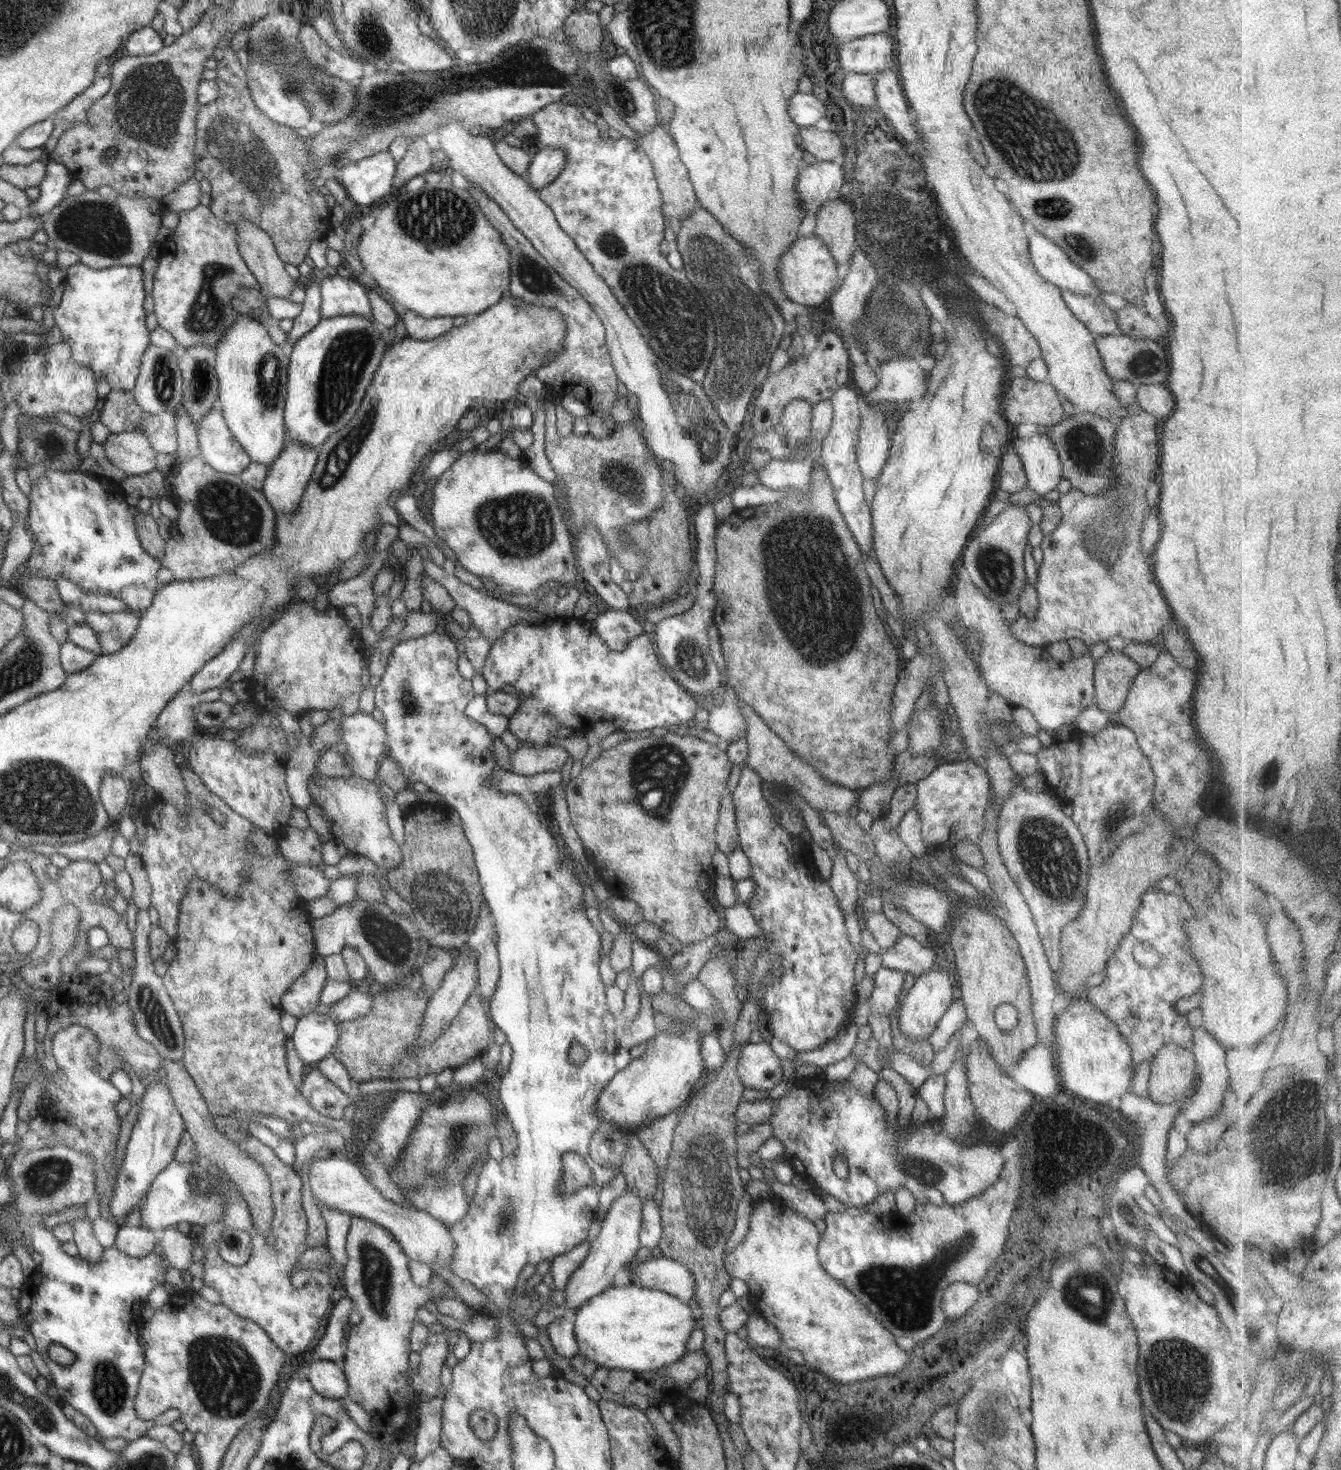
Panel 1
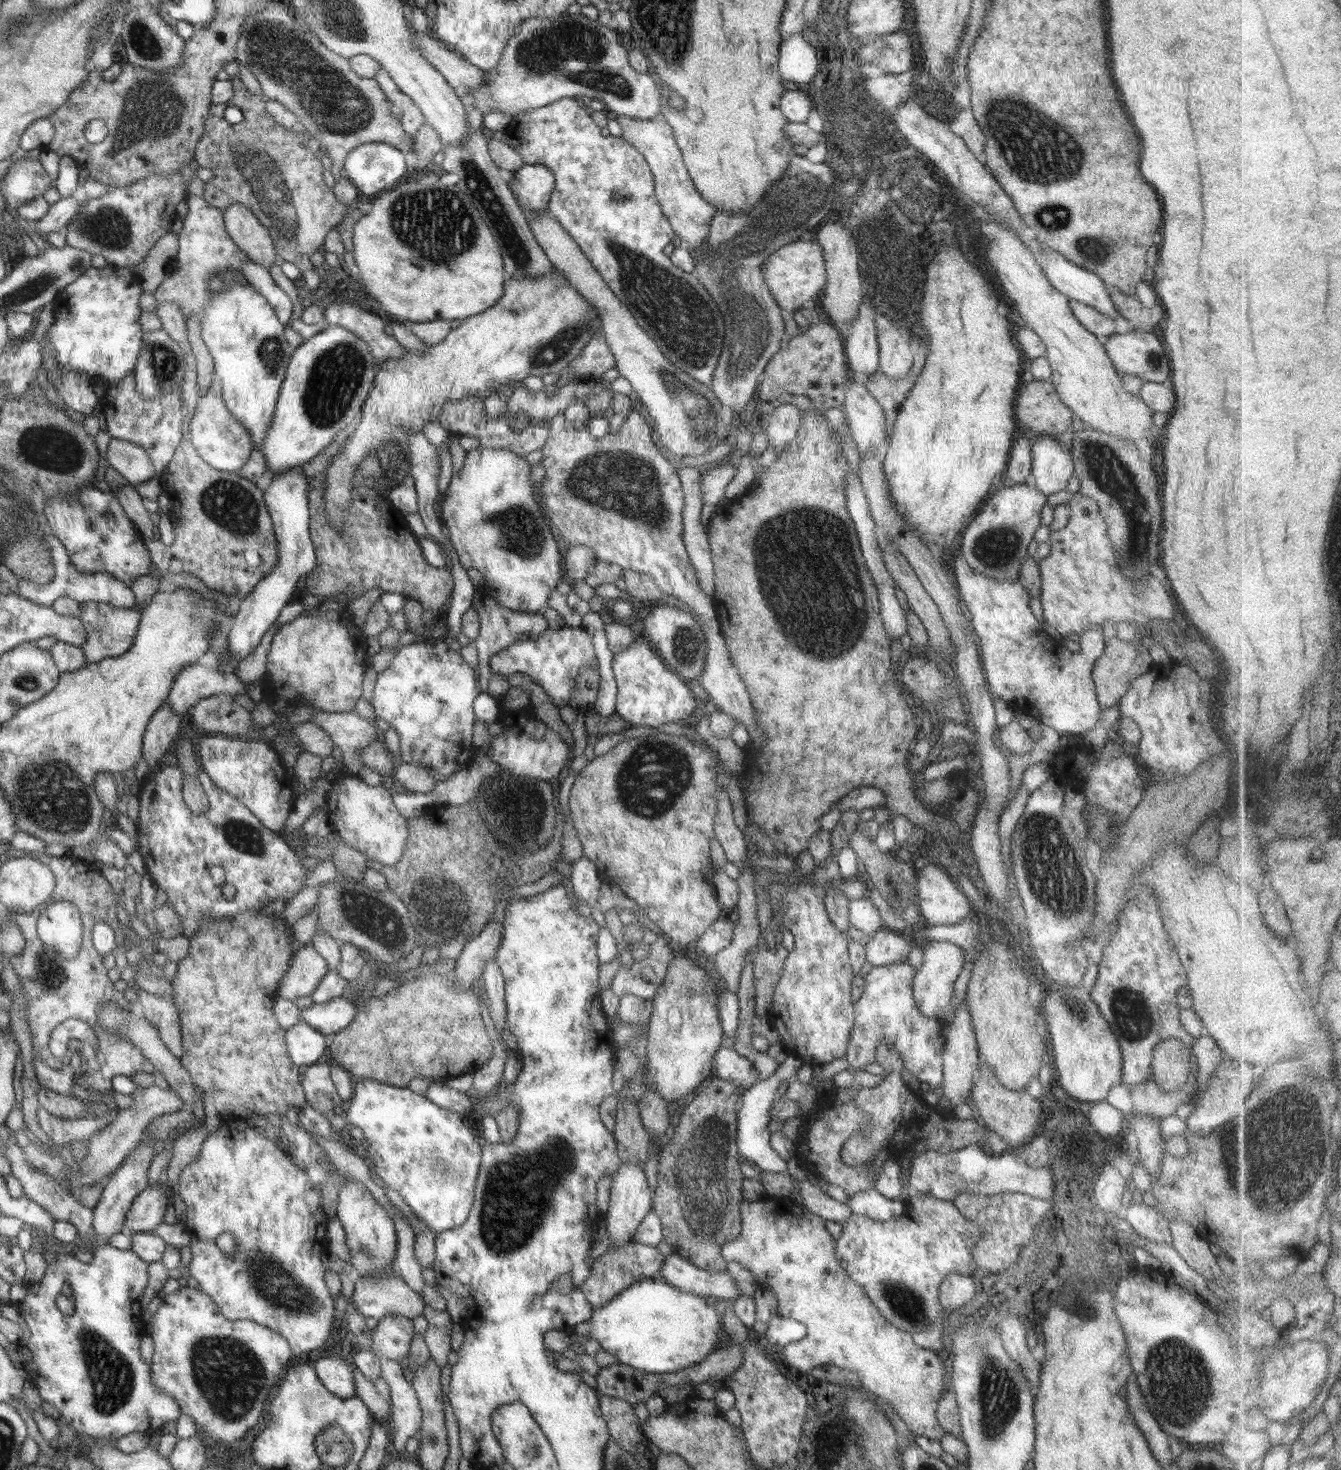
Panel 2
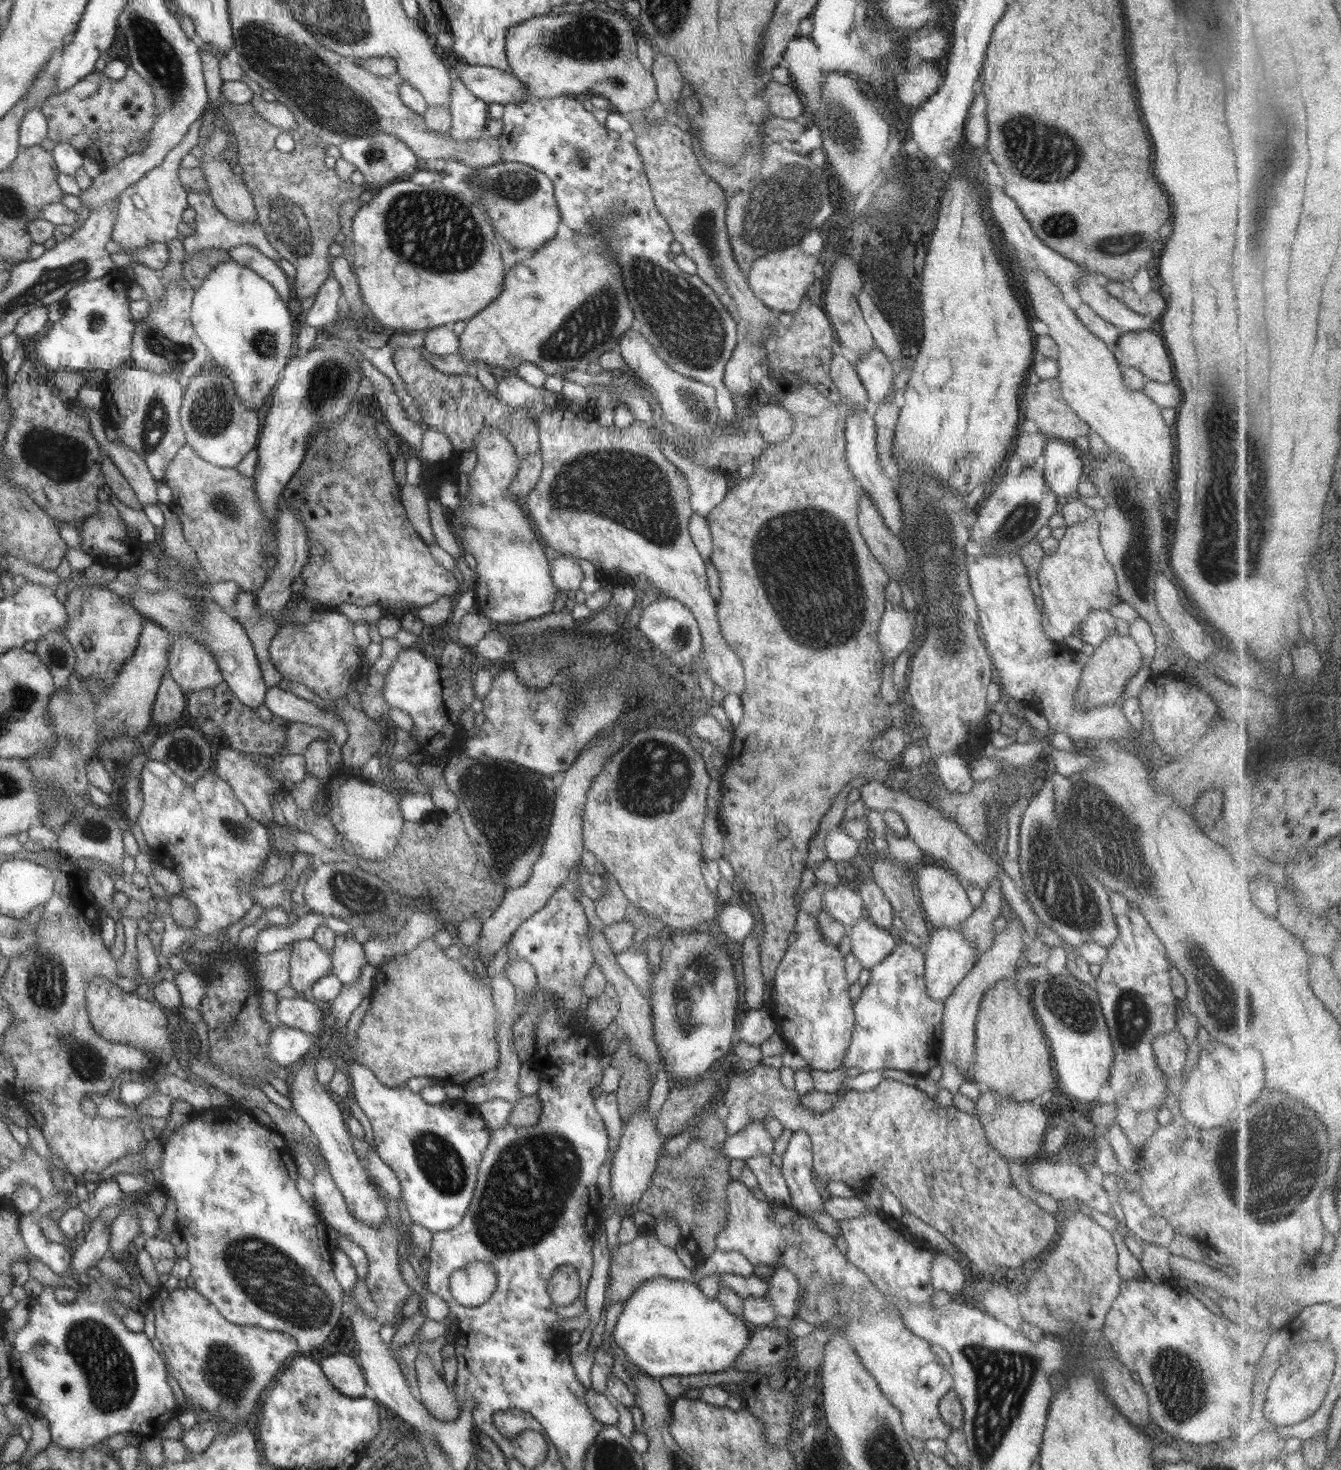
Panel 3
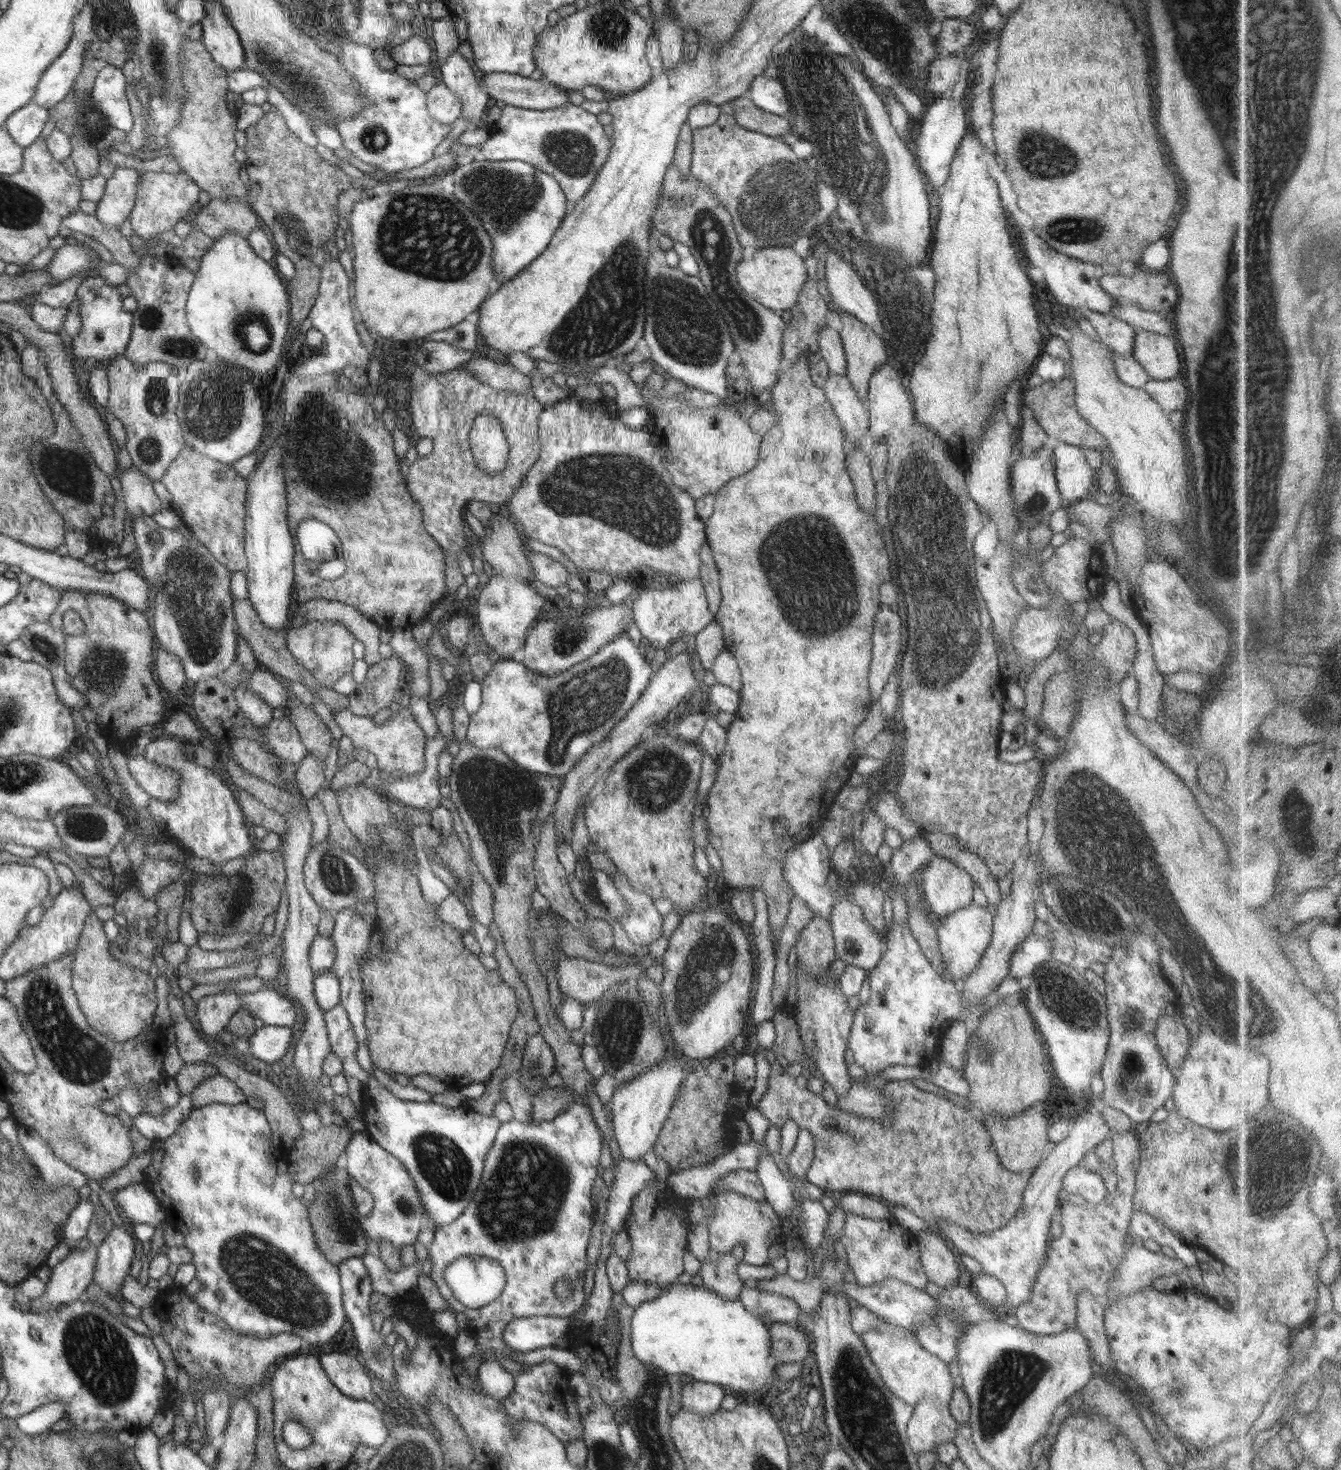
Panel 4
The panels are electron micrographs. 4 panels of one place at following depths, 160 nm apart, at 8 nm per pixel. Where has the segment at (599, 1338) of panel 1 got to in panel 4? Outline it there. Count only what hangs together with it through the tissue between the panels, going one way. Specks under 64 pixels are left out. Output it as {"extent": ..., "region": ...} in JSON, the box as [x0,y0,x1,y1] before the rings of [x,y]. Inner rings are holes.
{"extent":[630,1282,778,1392],"region":[[[680,1282],[661,1287],[655,1299],[643,1302],[634,1309],[630,1323],[630,1340],[634,1356],[668,1374],[689,1374],[696,1381],[712,1383],[738,1392],[760,1392],[772,1382],[778,1362],[771,1356],[769,1325],[763,1319],[746,1310],[739,1300],[720,1298],[705,1286],[699,1287]]]}

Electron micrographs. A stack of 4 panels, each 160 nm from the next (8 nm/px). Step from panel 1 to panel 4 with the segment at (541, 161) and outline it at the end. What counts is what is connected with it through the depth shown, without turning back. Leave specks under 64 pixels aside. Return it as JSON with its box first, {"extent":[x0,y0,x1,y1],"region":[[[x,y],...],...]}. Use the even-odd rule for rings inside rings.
{"extent":[450,162,571,281],"region":[[[460,162],[450,171],[454,179],[456,198],[478,214],[486,232],[492,236],[495,274],[502,274],[507,281],[546,250],[571,207],[553,176],[535,170],[526,165],[526,162]]]}

